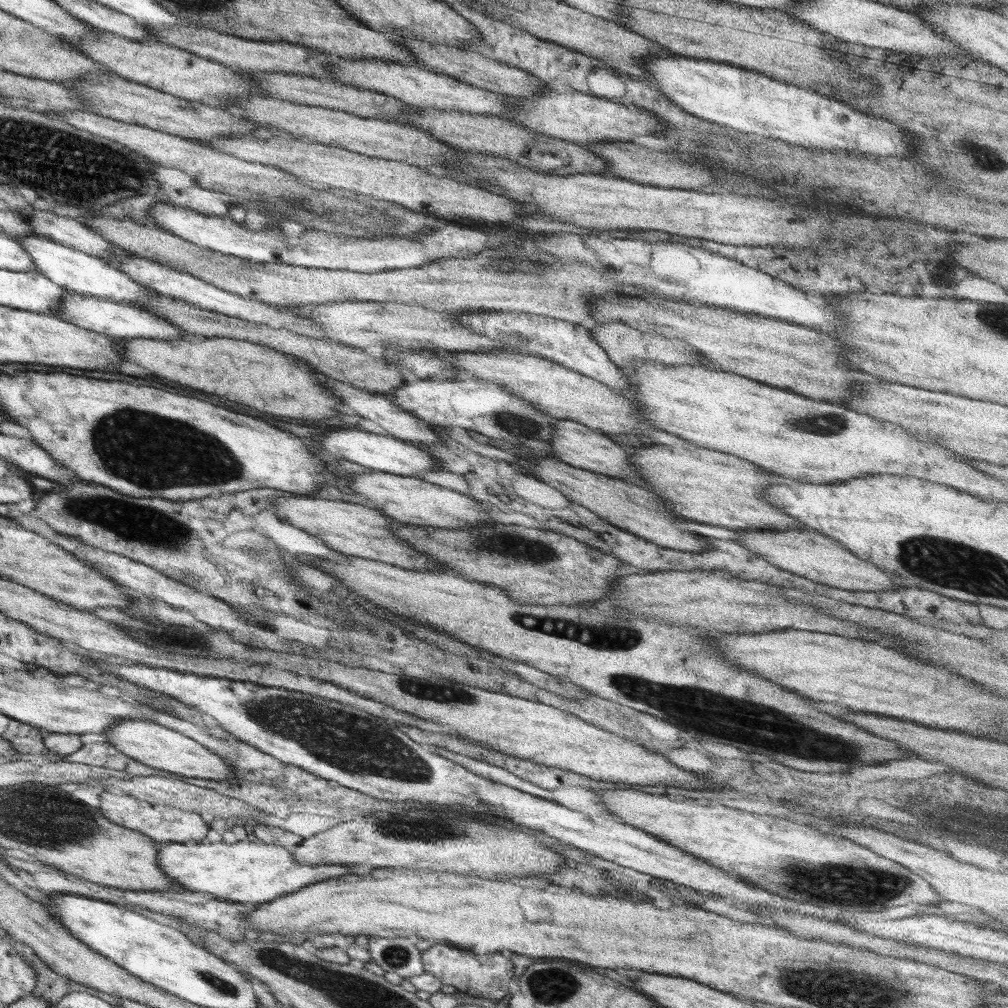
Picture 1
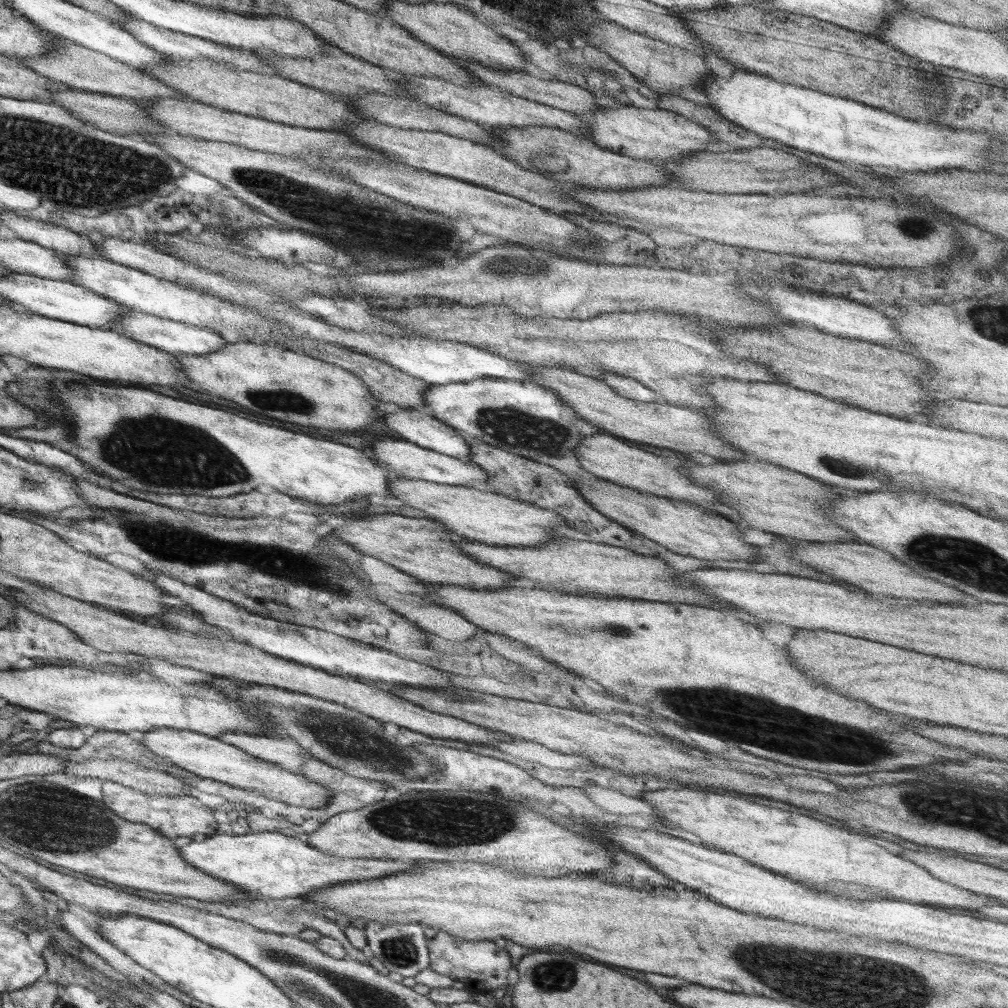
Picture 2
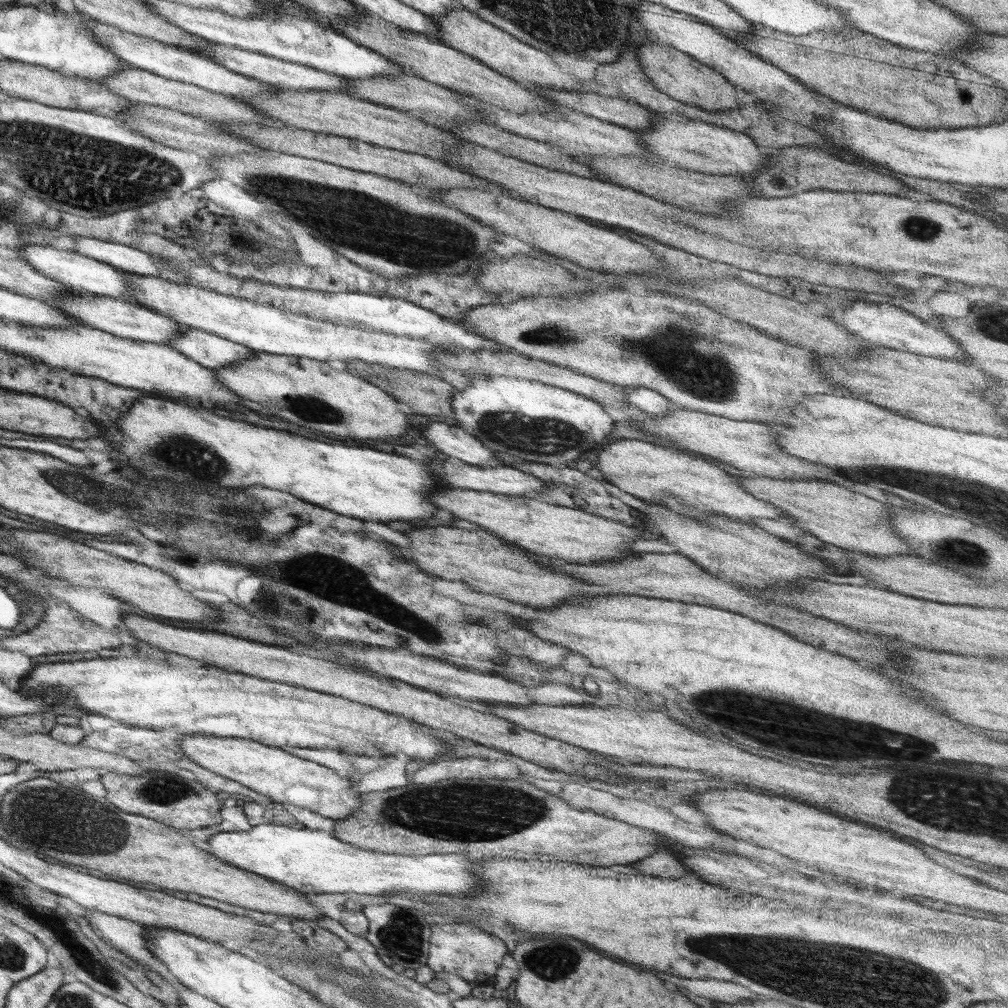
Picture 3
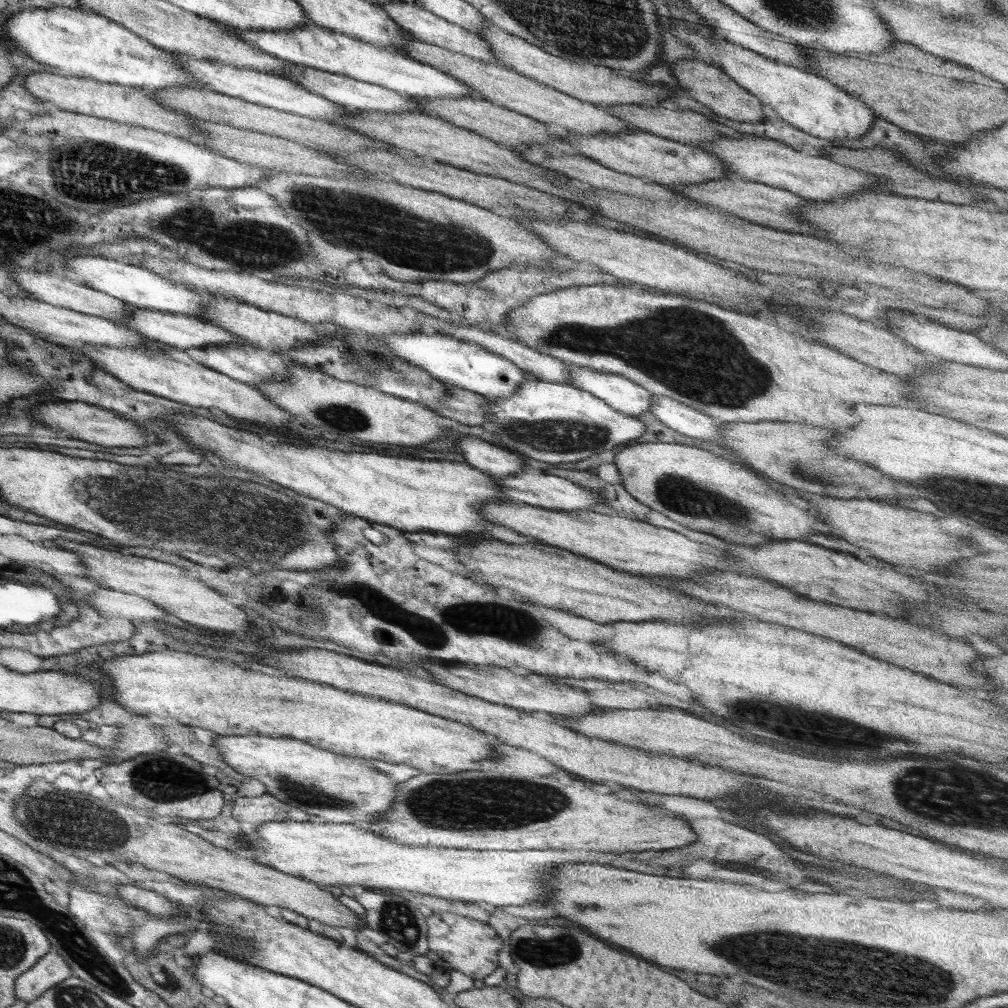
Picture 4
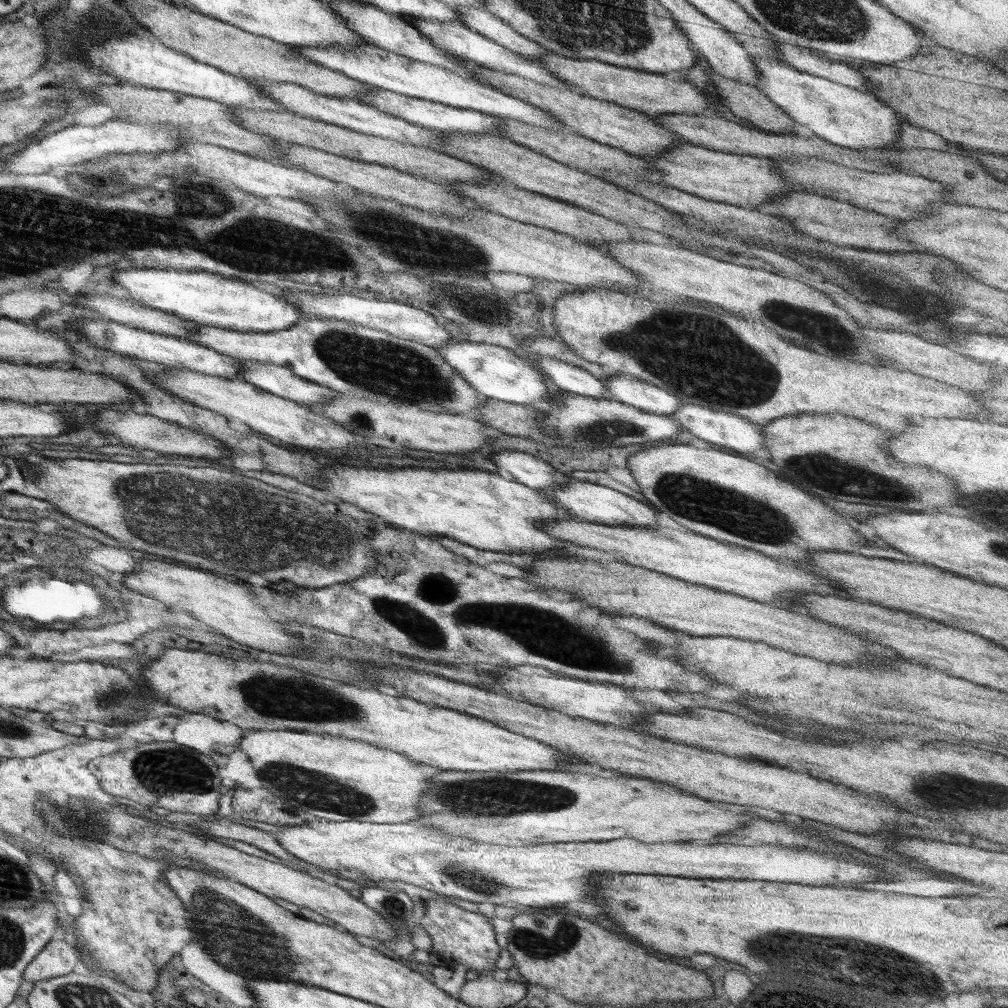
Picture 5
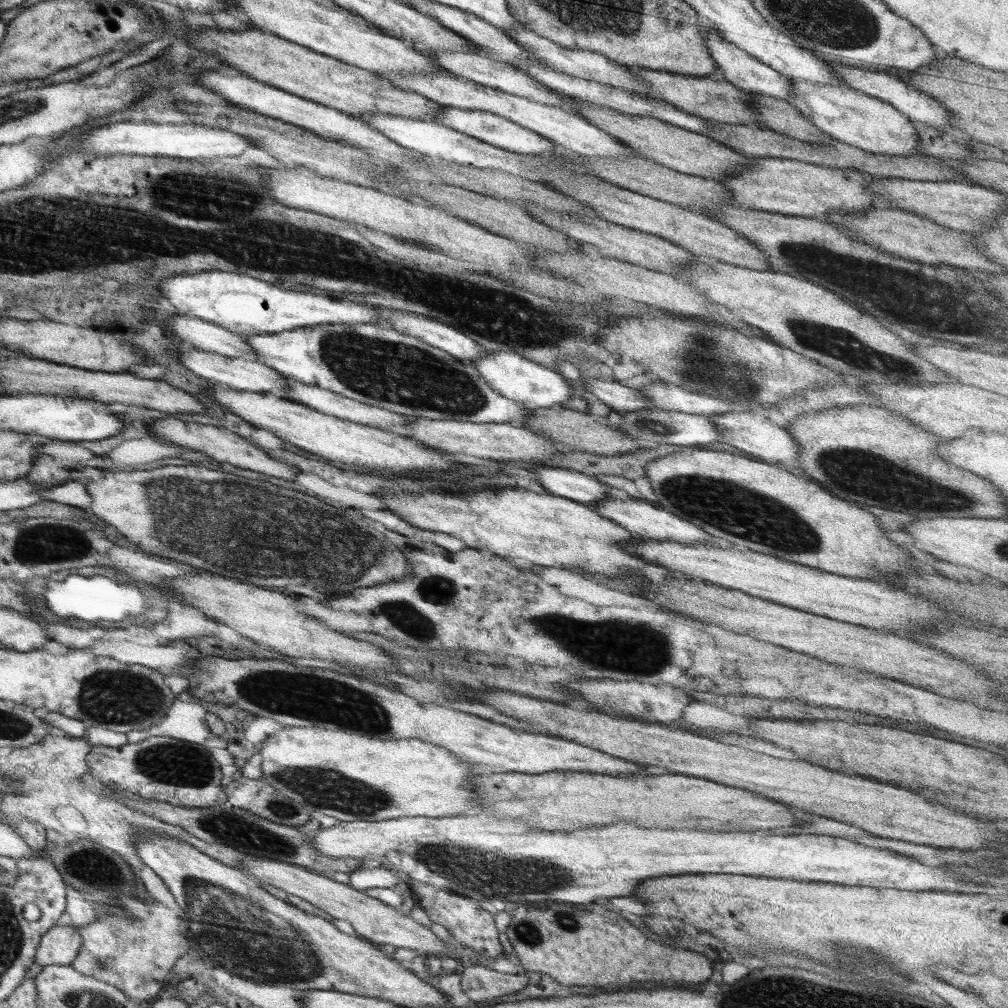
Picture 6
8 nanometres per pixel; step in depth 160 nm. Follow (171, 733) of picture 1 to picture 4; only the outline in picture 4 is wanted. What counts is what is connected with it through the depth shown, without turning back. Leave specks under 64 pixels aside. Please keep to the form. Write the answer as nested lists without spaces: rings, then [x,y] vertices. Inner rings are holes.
[[[218,735],[213,746],[236,772],[259,780],[278,800],[322,817],[328,823],[365,825],[378,820],[393,807],[392,800],[400,784],[377,768],[362,765],[356,758],[340,756],[290,737]]]

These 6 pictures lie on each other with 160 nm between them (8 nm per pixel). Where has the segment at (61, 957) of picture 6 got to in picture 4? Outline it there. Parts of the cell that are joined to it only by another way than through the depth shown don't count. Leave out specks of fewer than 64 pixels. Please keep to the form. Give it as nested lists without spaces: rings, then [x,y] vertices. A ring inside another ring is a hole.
[[[55,952],[46,954],[16,980],[16,993],[27,1003],[42,996],[48,987],[72,977],[72,969]]]

